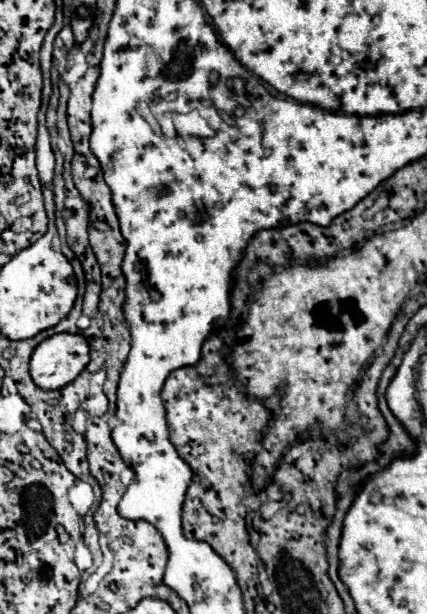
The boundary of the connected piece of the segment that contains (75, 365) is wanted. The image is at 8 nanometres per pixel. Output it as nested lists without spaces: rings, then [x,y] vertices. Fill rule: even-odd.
[[[58,333],[44,339],[32,359],[30,375],[42,389],[62,389],[88,365],[90,345],[80,333]]]

